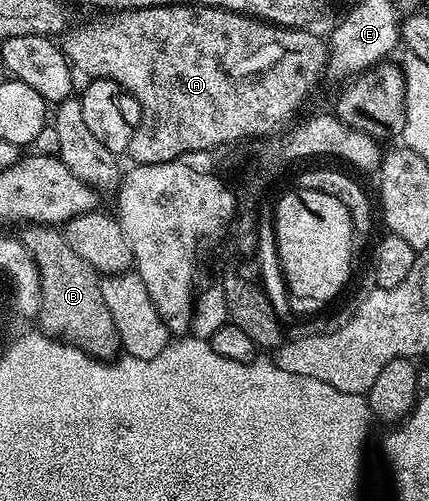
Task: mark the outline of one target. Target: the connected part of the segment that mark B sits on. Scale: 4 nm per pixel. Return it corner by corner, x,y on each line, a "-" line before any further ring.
29,223
19,232
20,243
30,253
40,274
39,330
77,347
95,359
111,361
121,350
118,329
106,301
102,301
101,276
66,241
63,230
47,223

